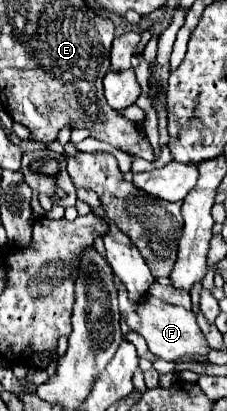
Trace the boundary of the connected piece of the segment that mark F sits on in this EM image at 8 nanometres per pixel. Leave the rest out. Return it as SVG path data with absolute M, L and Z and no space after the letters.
M120 283L118 289L118 303L120 303L120 317L128 323L128 327L136 333L140 333L146 343L148 349L158 355L164 361L178 361L182 357L196 357L198 363L206 363L208 357L206 353L210 351L204 335L200 333L198 325L196 325L196 315L192 311L186 311L184 307L176 307L176 305L168 305L152 295L144 295L138 303L132 303L128 299L128 291L124 291L124 285Z

